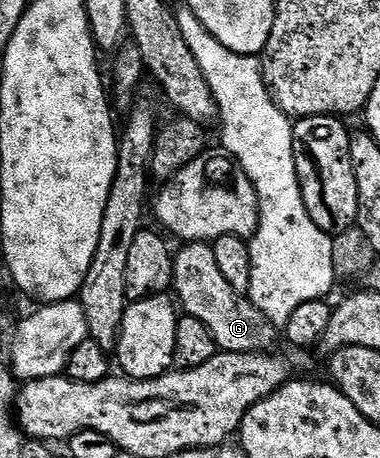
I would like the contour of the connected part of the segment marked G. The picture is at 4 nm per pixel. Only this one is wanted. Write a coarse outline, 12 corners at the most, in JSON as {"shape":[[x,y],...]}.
{"shape":[[209,243],[176,250],[172,288],[223,353],[279,337]]}

